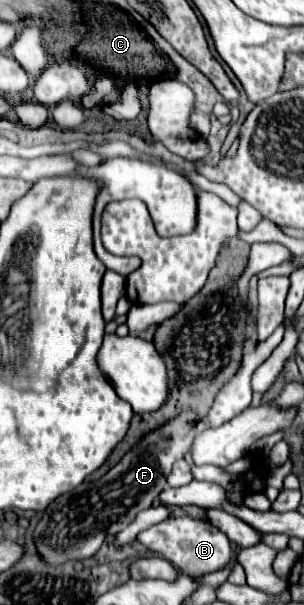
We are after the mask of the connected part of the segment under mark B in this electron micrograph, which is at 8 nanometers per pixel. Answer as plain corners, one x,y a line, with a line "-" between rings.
189,515
169,517
161,523
151,525
149,529
143,529
139,533
139,541
147,545
149,549
157,551
167,561
171,561
179,571
183,571
185,575
193,575
193,577
225,567
227,559
231,557
231,543
227,535
221,529
217,529
213,523
203,521
203,519
193,519

